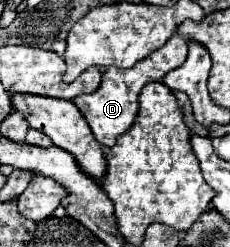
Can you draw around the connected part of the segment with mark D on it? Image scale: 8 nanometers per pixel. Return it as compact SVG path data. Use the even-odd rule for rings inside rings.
M173 35L163 47L159 47L155 53L151 53L151 57L147 57L145 61L139 61L139 65L133 65L131 69L119 69L119 67L107 67L103 77L101 77L101 85L99 91L91 93L91 95L79 95L73 99L73 103L79 107L79 111L83 113L83 117L87 119L95 139L105 145L105 147L113 147L115 139L119 135L123 135L135 121L137 111L139 111L139 93L147 83L153 81L161 81L165 77L165 73L177 69L185 59L187 59L187 51L189 45L181 35Z

